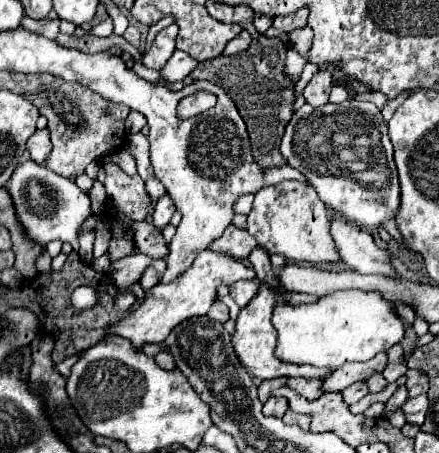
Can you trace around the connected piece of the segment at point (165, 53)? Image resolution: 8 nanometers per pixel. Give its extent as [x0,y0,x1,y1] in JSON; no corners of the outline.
[143,25,177,71]

